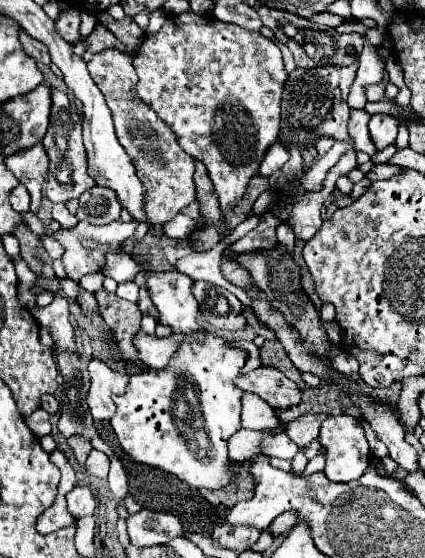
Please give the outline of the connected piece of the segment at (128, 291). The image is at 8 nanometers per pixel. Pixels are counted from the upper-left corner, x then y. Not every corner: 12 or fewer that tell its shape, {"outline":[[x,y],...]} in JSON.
{"outline":[[131,280],[119,284],[119,298],[137,302],[139,286]]}

